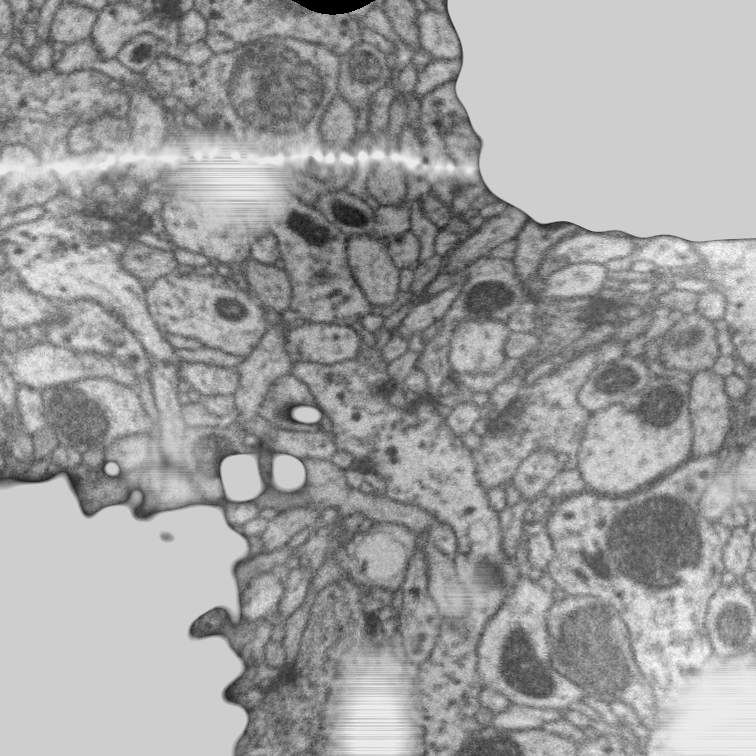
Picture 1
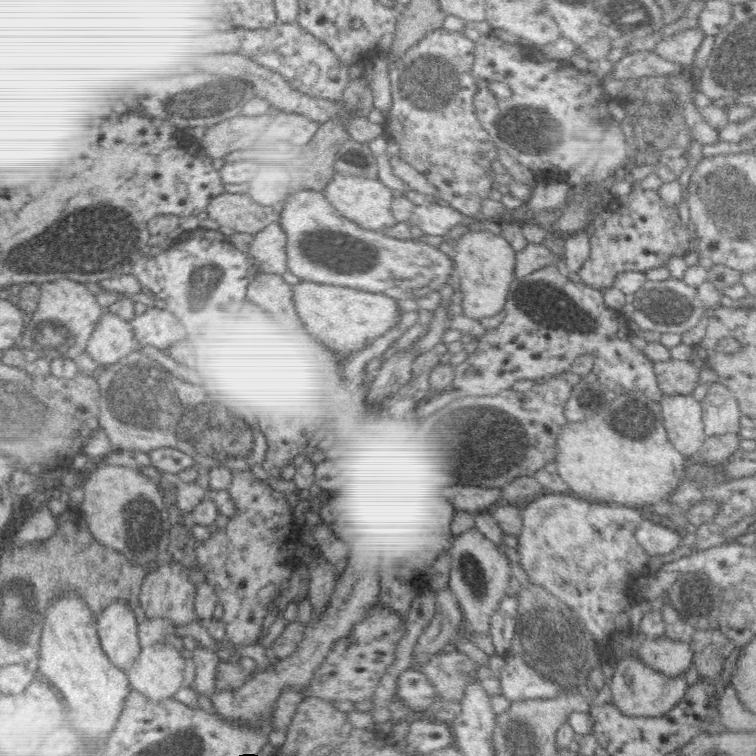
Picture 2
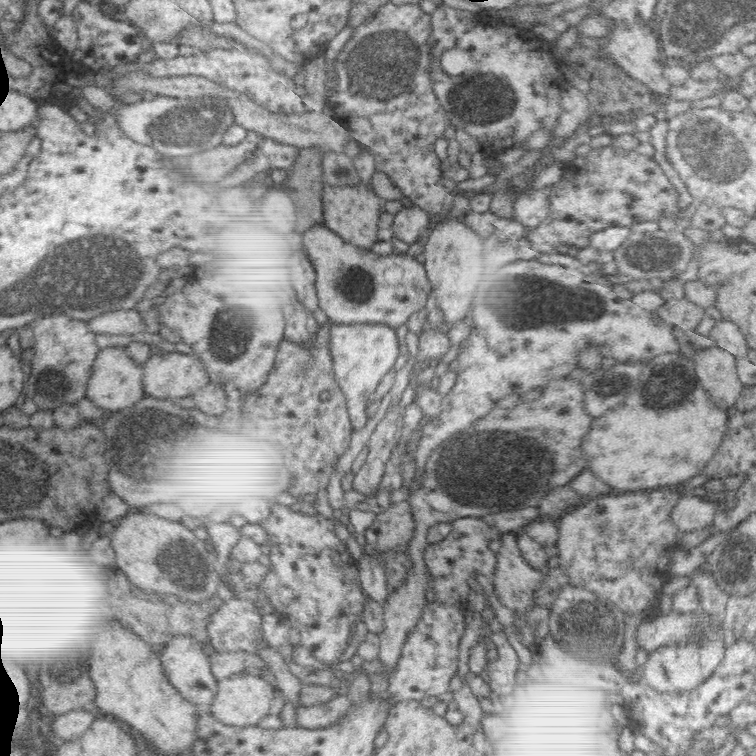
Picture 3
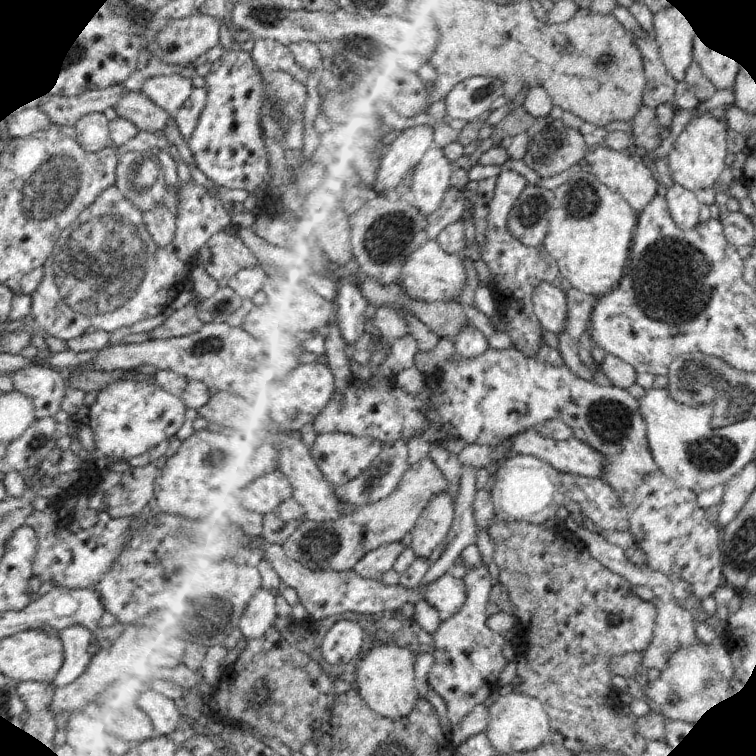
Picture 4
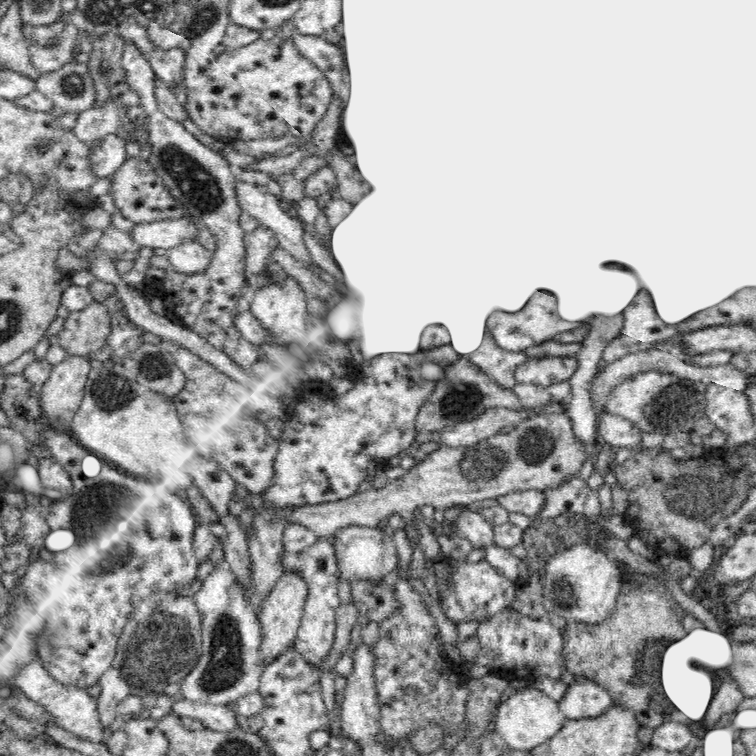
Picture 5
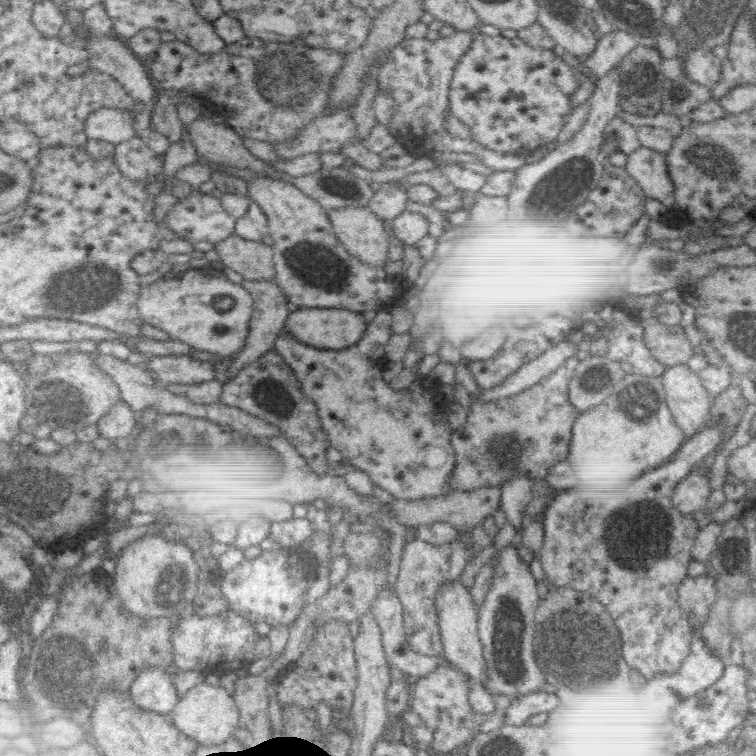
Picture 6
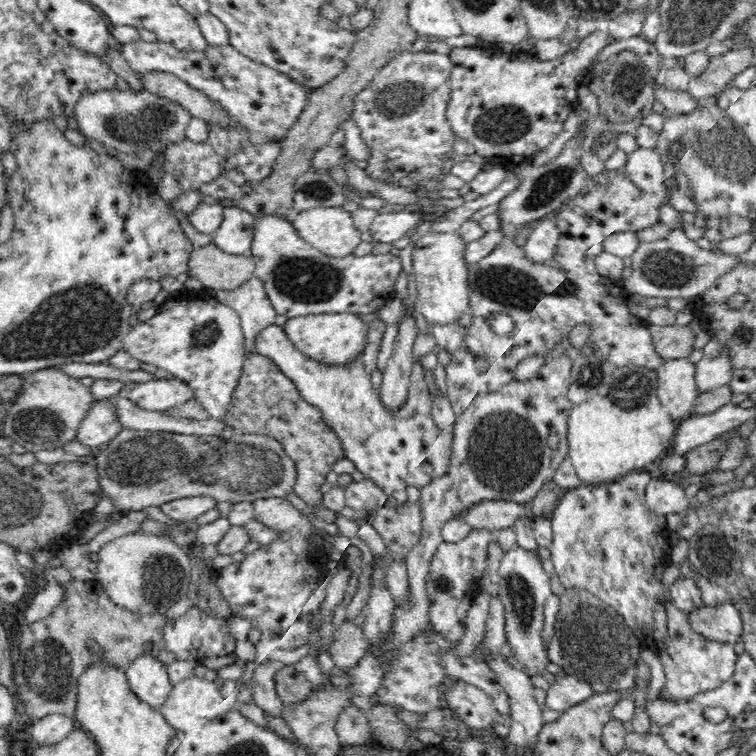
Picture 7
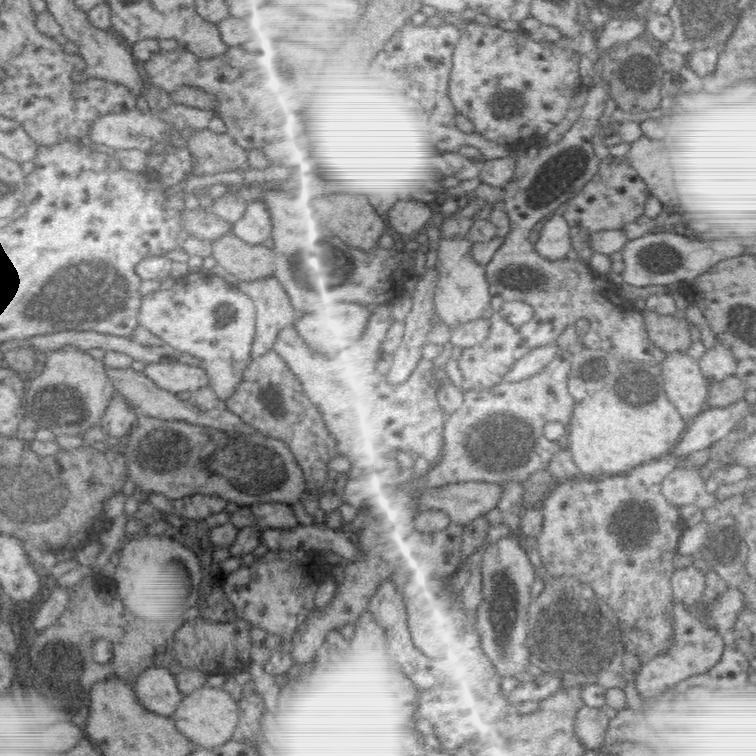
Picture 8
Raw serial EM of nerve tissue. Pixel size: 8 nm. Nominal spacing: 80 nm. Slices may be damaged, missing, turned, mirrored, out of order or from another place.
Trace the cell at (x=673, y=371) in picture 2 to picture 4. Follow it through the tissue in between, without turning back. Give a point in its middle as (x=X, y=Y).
(x=554, y=148)

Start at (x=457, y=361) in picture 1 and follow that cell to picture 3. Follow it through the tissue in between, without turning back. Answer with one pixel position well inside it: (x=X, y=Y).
(x=454, y=259)

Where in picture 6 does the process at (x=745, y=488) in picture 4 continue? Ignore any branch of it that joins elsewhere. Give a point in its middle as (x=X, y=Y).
(x=535, y=704)

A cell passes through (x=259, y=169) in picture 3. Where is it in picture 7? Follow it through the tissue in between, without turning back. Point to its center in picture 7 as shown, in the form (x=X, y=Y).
(x=258, y=161)

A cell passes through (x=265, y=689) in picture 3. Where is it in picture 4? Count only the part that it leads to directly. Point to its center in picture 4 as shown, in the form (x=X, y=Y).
(x=520, y=721)

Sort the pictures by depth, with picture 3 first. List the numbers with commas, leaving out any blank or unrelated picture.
3, 2, 7, 8, 6, 5, 1, 4

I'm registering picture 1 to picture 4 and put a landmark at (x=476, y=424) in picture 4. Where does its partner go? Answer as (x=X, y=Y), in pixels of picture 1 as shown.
(x=400, y=478)

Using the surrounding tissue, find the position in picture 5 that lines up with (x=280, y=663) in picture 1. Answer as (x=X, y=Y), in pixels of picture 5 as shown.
(x=463, y=655)

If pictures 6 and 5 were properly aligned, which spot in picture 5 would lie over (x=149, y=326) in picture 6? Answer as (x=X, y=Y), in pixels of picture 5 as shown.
(x=587, y=326)

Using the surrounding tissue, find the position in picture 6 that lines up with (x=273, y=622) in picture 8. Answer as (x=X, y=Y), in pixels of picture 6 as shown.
(x=270, y=615)

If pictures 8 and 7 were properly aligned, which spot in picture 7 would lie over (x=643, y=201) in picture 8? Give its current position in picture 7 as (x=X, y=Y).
(x=653, y=202)

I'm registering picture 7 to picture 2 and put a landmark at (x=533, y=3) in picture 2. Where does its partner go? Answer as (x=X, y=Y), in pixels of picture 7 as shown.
(x=501, y=2)

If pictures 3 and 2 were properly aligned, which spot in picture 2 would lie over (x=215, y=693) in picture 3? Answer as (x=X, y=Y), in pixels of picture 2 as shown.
(x=137, y=656)

